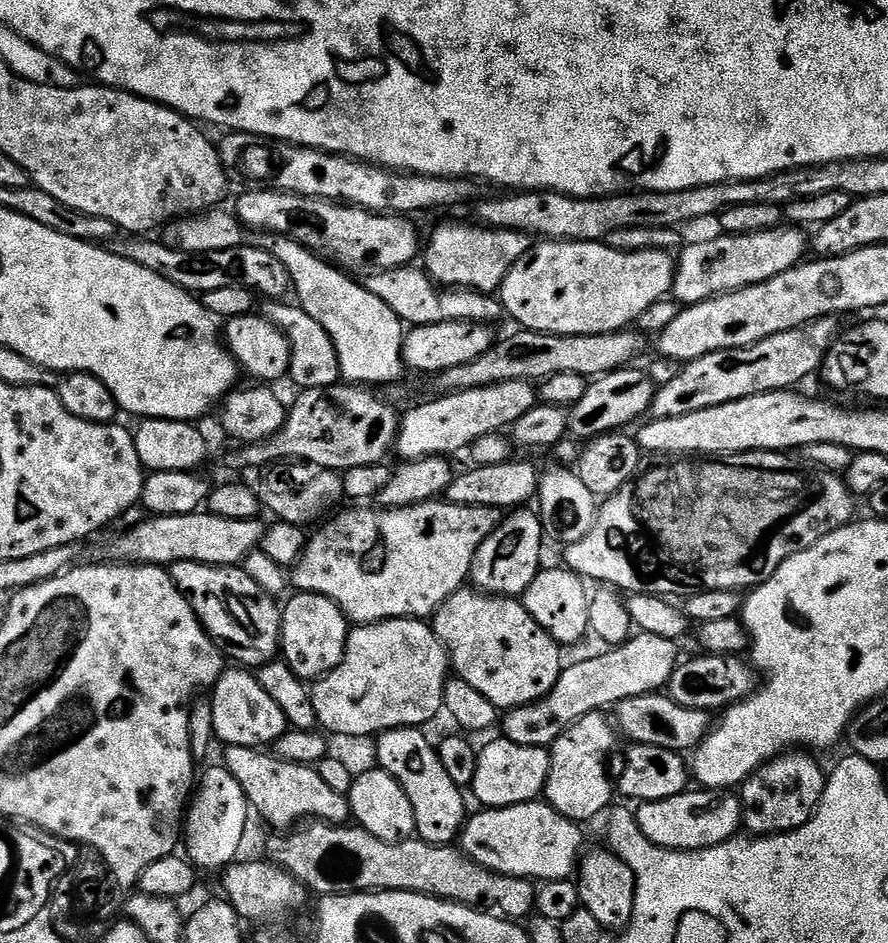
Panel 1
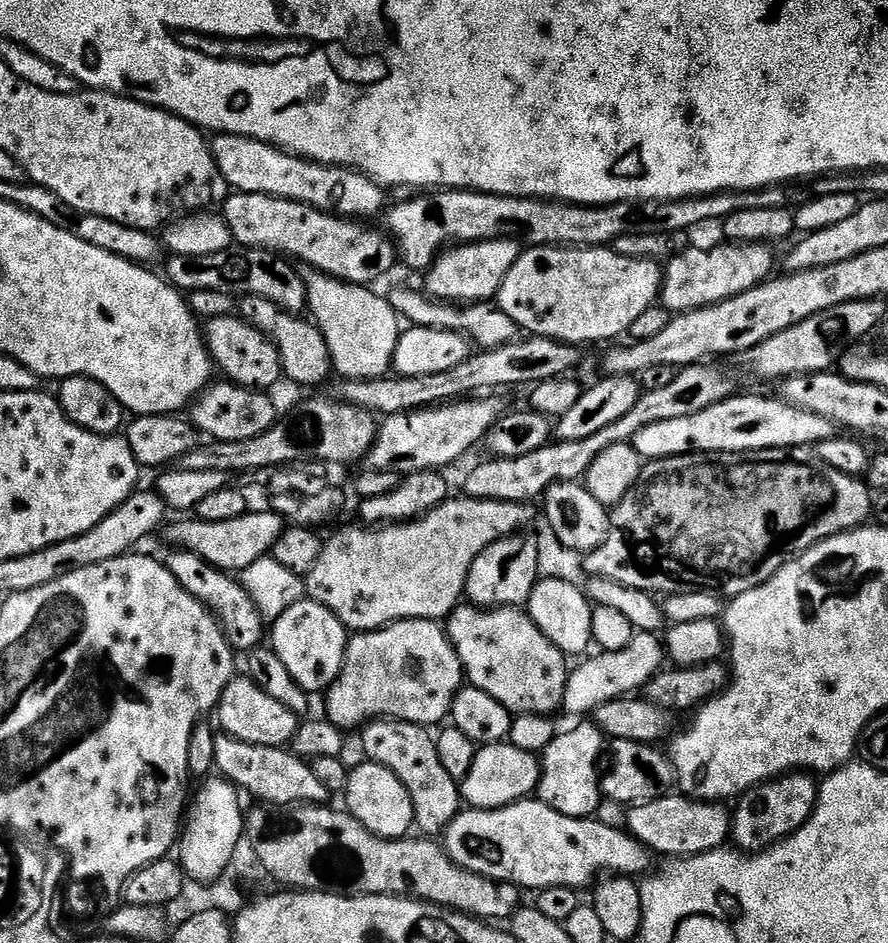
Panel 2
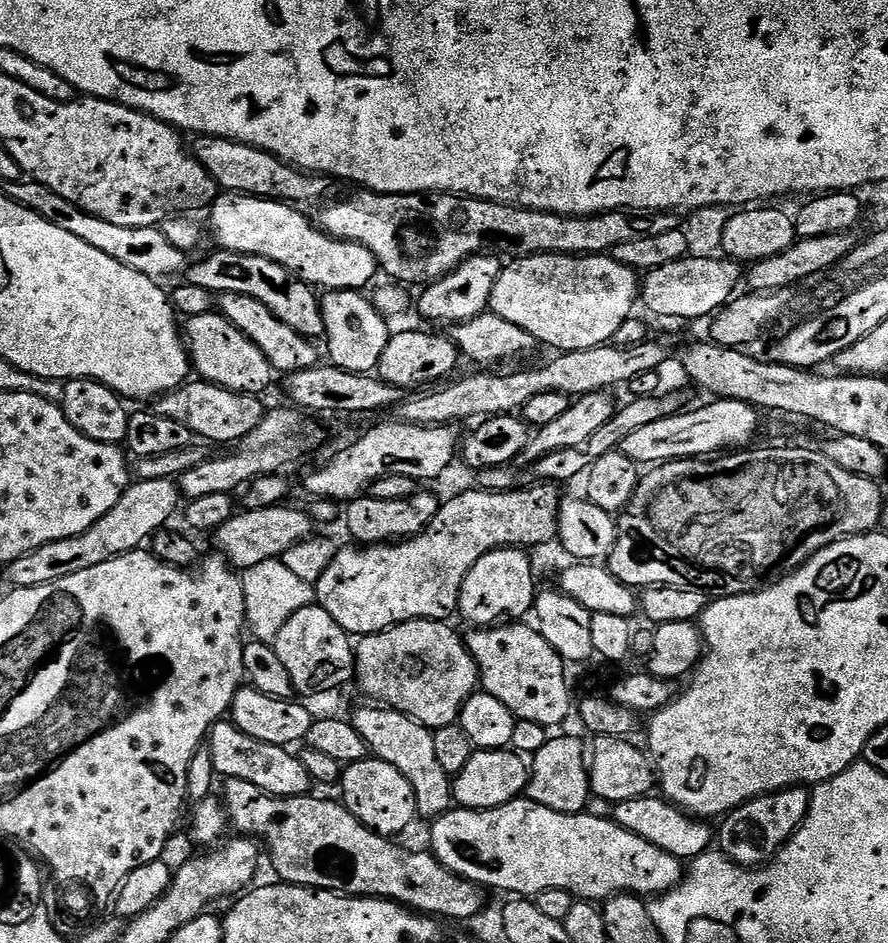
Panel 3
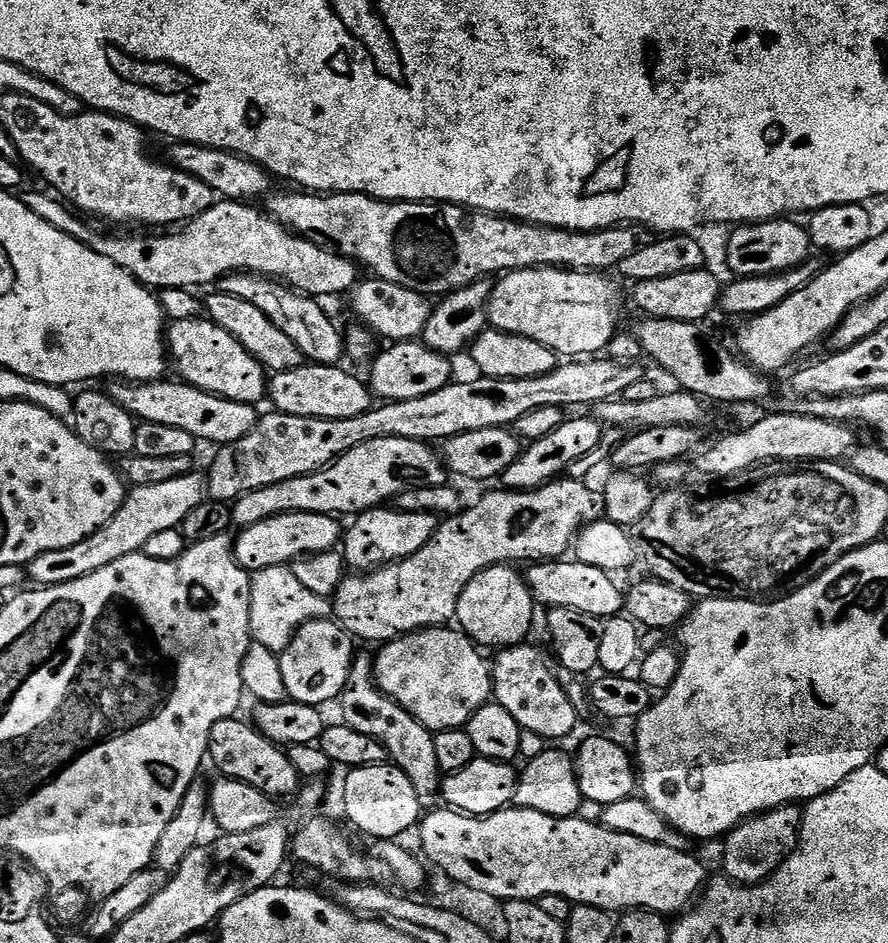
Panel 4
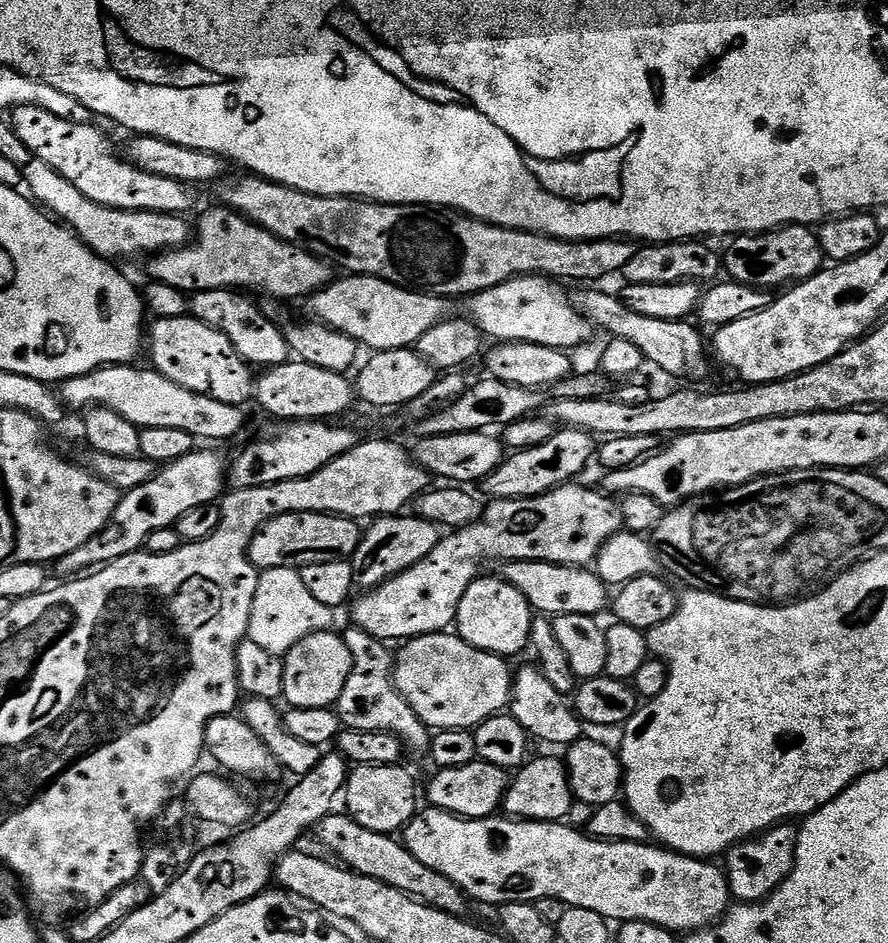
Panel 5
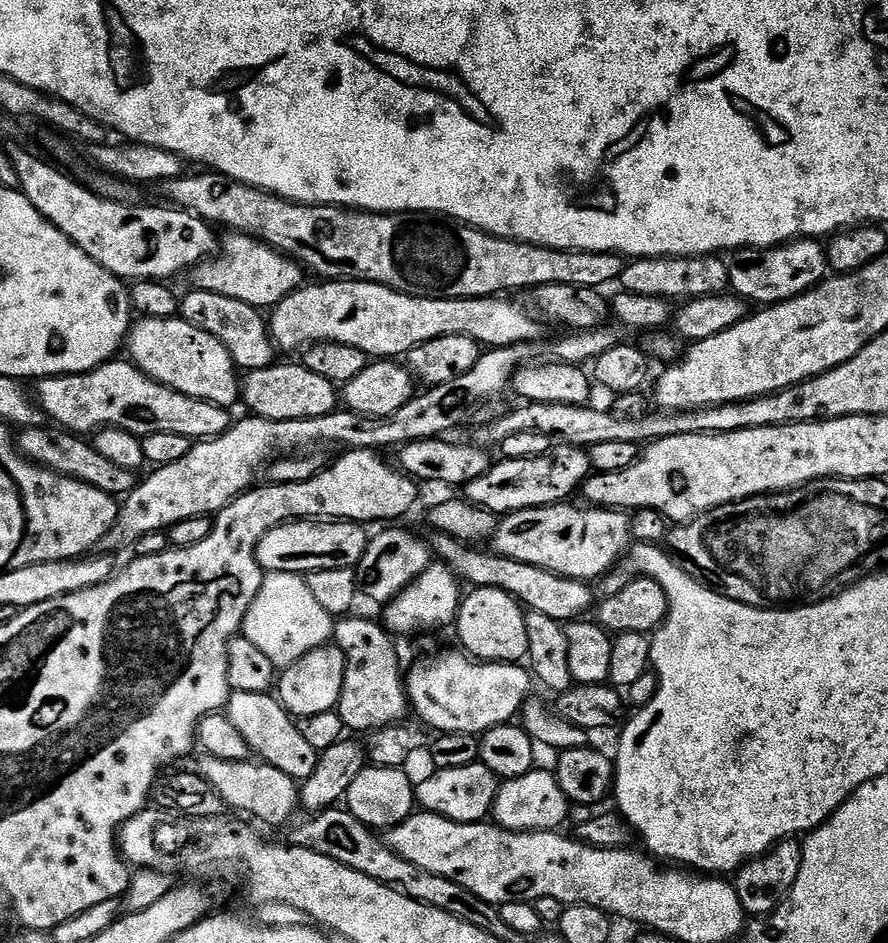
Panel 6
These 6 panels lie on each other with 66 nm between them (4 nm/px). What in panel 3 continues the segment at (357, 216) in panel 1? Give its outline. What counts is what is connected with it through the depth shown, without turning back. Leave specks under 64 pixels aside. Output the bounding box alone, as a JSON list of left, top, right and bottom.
[210,192,381,292]

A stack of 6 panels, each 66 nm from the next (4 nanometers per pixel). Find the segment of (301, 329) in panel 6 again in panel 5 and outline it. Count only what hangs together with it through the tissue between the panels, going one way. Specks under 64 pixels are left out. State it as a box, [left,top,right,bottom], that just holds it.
[310,274,594,352]

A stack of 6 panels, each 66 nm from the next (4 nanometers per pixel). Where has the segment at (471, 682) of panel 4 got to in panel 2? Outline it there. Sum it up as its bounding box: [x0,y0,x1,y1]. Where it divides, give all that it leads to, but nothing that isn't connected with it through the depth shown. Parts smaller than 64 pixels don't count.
[326,620,465,730]

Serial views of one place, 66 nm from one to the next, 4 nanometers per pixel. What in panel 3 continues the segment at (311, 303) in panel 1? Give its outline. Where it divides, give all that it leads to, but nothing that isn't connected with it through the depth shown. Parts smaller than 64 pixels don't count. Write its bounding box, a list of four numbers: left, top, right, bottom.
[320,291,389,374]

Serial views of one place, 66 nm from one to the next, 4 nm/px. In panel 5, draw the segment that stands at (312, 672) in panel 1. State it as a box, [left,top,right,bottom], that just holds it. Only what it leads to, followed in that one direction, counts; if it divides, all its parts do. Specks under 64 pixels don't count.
[283,630,353,709]

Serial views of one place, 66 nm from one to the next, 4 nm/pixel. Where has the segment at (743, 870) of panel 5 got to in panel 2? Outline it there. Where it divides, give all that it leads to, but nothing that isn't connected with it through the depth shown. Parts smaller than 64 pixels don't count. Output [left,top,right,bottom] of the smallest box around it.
[731,770,818,854]

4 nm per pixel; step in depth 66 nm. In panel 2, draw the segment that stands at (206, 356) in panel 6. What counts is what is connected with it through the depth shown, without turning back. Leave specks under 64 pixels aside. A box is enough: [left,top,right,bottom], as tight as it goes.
[203,315,282,390]

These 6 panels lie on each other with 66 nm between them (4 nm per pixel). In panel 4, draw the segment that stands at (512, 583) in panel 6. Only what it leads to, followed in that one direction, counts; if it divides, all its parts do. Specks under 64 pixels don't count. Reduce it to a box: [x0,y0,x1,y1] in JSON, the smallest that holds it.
[526,558,626,622]

